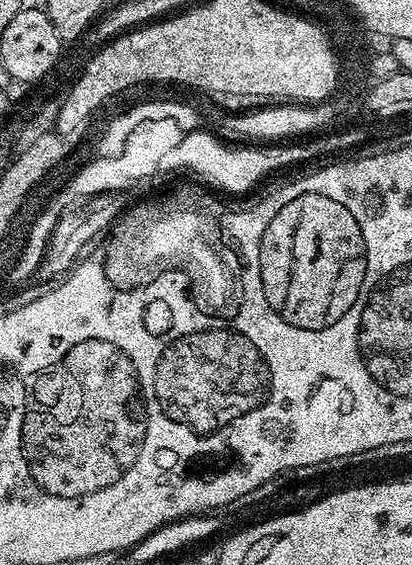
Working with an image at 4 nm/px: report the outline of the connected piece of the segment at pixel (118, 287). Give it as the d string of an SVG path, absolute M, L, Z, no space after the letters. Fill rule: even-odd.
M182 188L160 202L130 212L118 224L112 242L95 247L87 257L100 266L100 278L108 282L108 290L112 290L112 294L133 294L145 290L158 275L176 270L187 276L189 294L197 306L238 306L244 299L243 262L235 247L218 240L218 216L220 208L212 198L194 188Z

